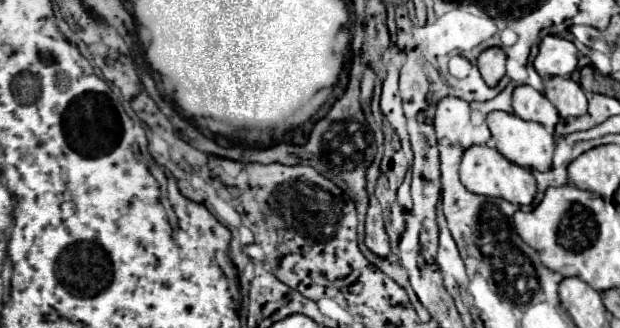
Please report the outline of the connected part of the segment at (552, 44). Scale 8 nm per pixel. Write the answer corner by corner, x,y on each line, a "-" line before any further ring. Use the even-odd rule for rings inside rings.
546,35
540,43
540,53
534,59
534,67
540,77
570,77
578,65
578,49
572,41

